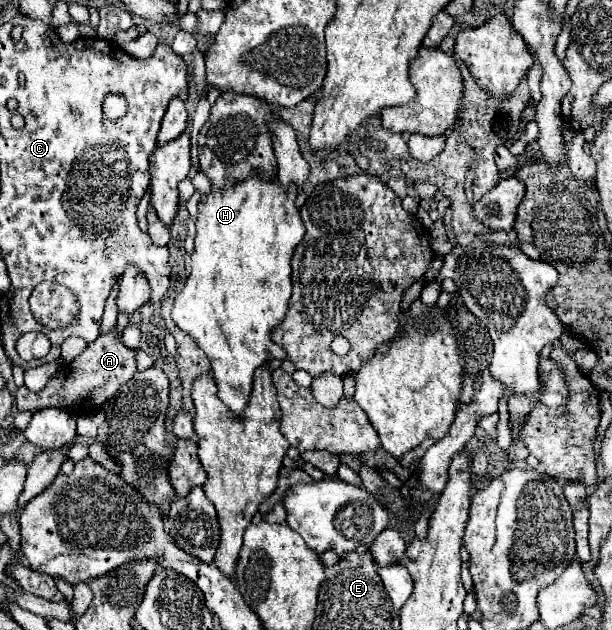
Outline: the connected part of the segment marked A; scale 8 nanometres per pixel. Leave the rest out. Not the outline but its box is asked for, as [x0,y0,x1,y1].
[16,330,136,412]

